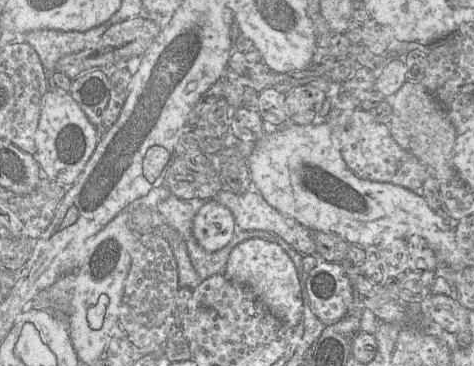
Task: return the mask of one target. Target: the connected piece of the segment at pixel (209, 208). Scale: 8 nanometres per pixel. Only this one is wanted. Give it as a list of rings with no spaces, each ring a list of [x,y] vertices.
[[[215,199],[204,202],[193,219],[193,236],[202,249],[215,252],[233,238],[237,225],[231,211]]]

